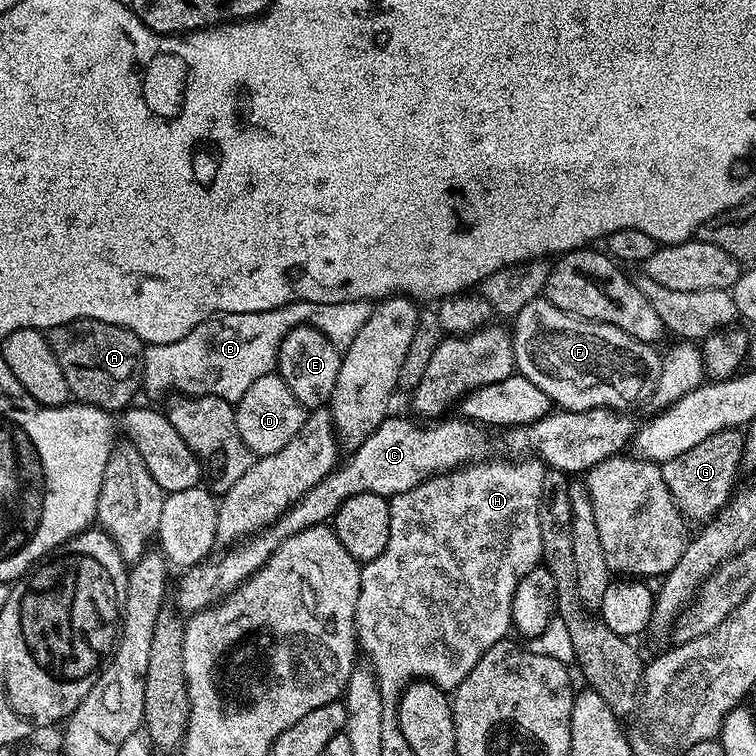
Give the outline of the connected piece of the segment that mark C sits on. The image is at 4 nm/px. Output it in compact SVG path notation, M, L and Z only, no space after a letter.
M389 415L378 426L378 430L374 430L374 434L370 434L370 438L366 438L366 442L362 442L362 446L358 446L347 457L345 464L343 461L330 474L326 474L322 482L306 490L306 494L302 494L302 498L298 498L298 502L287 508L273 524L223 549L228 555L228 584L235 584L239 588L267 562L278 546L282 546L282 542L286 542L286 538L294 538L294 534L319 524L327 525L342 502L346 502L346 498L354 498L354 494L378 494L391 498L406 490L414 490L414 486L431 476L455 472L489 455L488 440L481 427L463 418L448 419L417 422L415 419L407 420L404 416Z

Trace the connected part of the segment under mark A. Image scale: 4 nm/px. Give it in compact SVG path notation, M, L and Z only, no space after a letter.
M75 320L47 329L46 335L50 350L54 350L58 358L58 366L62 366L68 391L79 403L93 404L116 414L127 409L135 401L132 399L135 398L136 391L138 393L141 391L144 378L145 345L128 328L97 320Z

